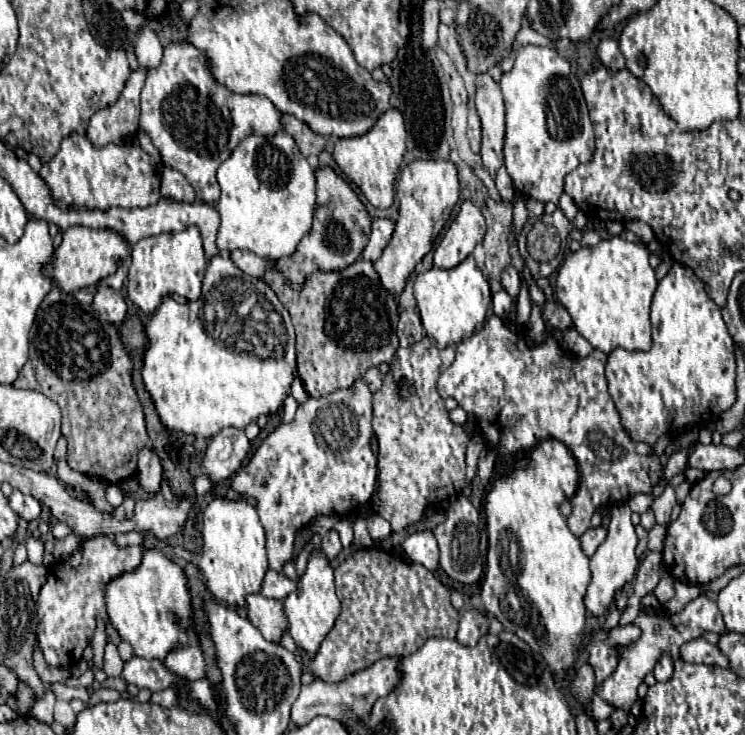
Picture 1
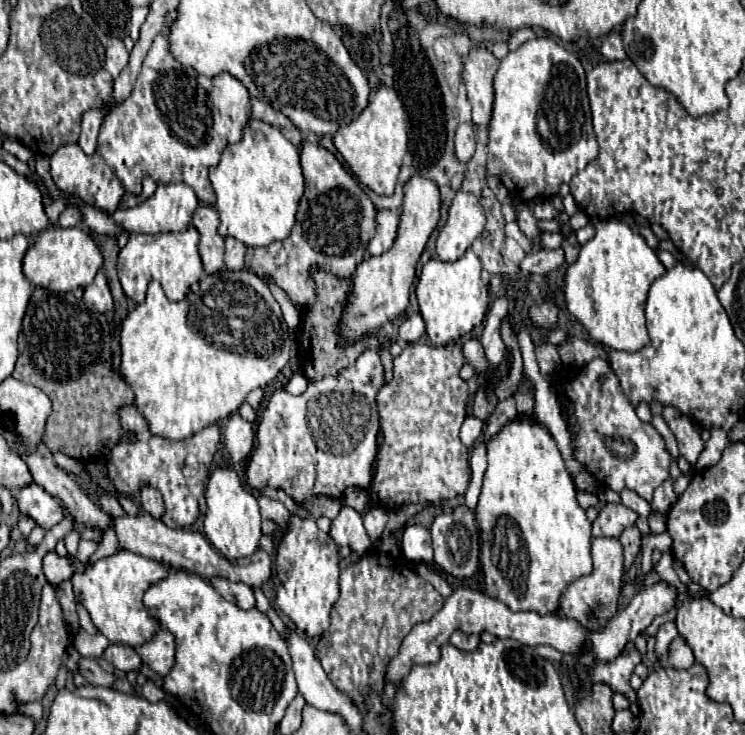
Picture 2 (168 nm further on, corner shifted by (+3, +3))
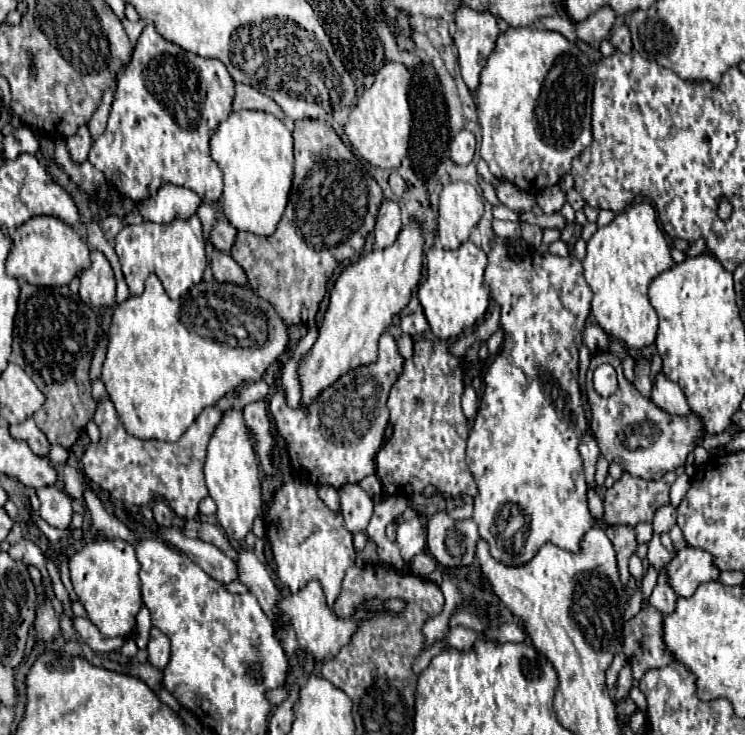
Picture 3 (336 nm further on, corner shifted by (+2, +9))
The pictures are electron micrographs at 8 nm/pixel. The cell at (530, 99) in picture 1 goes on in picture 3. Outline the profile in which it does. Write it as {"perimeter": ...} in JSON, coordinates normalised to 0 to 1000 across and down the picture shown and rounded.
{"perimeter":[[[694,37],[670,48],[664,69],[656,75],[646,97],[640,121],[643,167],[646,167],[646,214],[659,235],[683,246],[707,263],[723,263],[748,252],[764,233],[766,219],[777,214],[796,192],[793,178],[793,127],[796,127],[796,88],[748,42],[729,42],[721,37]]]}

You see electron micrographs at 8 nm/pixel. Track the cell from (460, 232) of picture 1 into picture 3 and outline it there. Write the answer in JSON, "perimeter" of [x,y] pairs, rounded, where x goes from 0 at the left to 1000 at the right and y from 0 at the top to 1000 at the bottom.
{"perimeter":[[[603,249],[595,254],[589,268],[589,328],[597,339],[613,339],[619,331],[630,325],[630,317],[635,309],[640,309],[643,298],[648,295],[648,271],[640,263],[640,257],[632,249]]]}

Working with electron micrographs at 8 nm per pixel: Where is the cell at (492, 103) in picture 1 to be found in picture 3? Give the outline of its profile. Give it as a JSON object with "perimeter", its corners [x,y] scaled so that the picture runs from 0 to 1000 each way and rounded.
{"perimeter":[[[616,10],[611,23],[611,64],[616,69],[616,91],[630,124],[643,118],[643,102],[654,78],[664,69],[670,50],[667,29],[659,18],[640,18],[627,10]]]}

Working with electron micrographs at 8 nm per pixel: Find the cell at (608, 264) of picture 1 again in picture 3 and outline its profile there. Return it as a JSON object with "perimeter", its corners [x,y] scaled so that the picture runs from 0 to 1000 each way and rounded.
{"perimeter":[[[855,276],[831,290],[817,306],[804,309],[788,328],[788,347],[783,352],[785,382],[796,396],[793,429],[804,445],[809,445],[815,456],[836,464],[842,475],[863,475],[877,469],[885,437],[871,412],[868,393],[885,371],[901,366],[903,361],[898,333],[871,276]]]}

